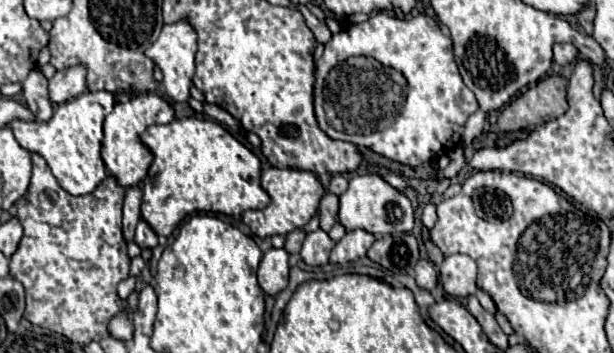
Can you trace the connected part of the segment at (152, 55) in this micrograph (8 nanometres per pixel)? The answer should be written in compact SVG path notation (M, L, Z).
M186 21L164 25L160 37L146 49L146 57L156 63L162 71L162 87L166 95L176 103L186 103L190 99L190 85L194 75L194 55L196 55L196 33Z

